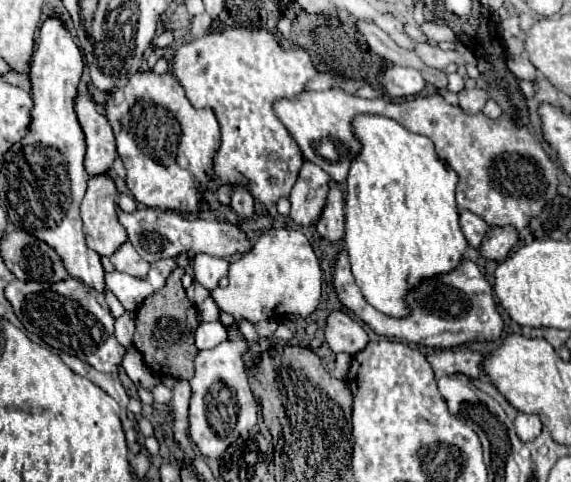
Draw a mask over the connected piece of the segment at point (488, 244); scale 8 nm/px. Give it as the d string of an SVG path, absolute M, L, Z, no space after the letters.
M493 226L481 244L481 254L491 260L501 260L519 242L519 234L513 226Z

